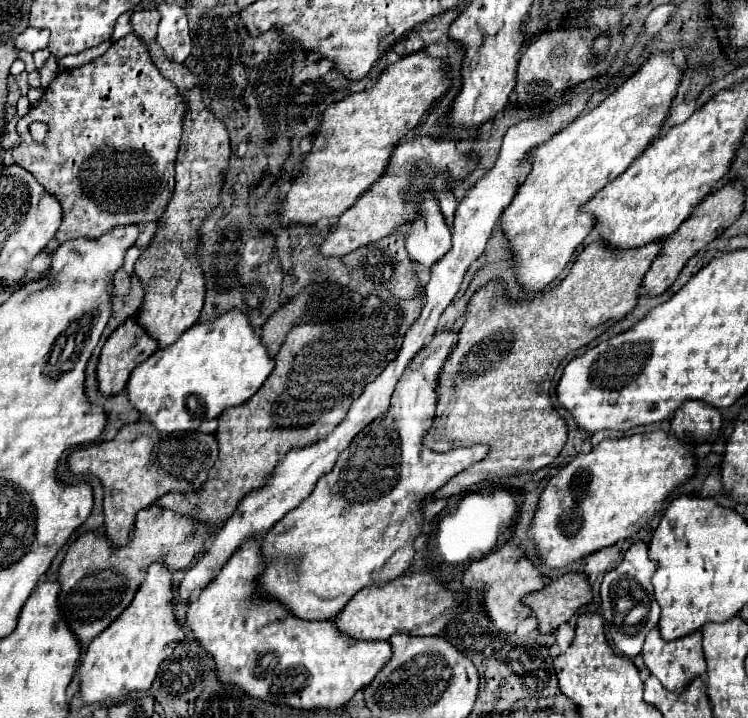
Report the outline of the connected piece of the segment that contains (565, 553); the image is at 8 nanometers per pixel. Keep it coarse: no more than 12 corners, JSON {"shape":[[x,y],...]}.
{"shape":[[604,439],[544,487],[528,537],[564,569],[636,535],[690,443]]}

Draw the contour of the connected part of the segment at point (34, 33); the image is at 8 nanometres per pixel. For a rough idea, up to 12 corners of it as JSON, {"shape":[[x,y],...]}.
{"shape":[[28,27],[16,37],[16,49],[34,53],[48,47],[48,29]]}

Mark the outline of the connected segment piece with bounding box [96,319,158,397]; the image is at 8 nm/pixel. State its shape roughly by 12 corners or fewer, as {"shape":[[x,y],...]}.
{"shape":[[134,319],[104,343],[96,379],[104,397],[124,391],[130,373],[158,343]]}

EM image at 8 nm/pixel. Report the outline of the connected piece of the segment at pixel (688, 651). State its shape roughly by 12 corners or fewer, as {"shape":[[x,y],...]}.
{"shape":[[654,627],[642,657],[670,691],[706,673],[702,633],[664,641]]}

